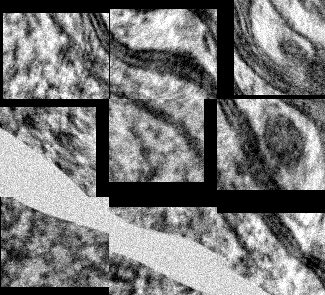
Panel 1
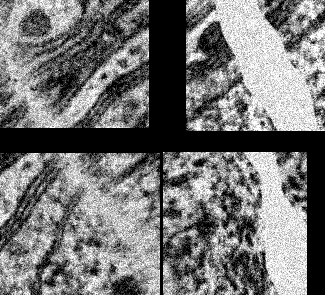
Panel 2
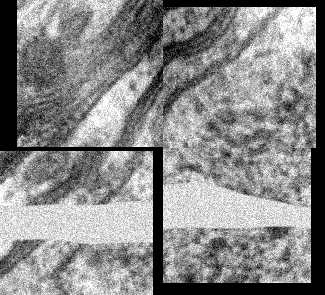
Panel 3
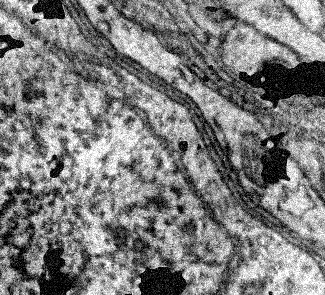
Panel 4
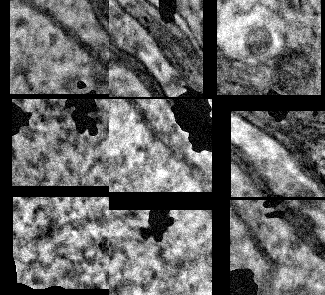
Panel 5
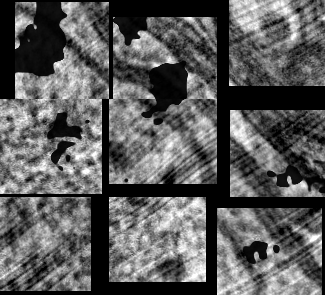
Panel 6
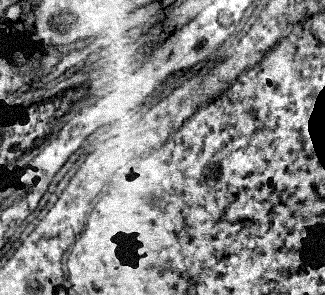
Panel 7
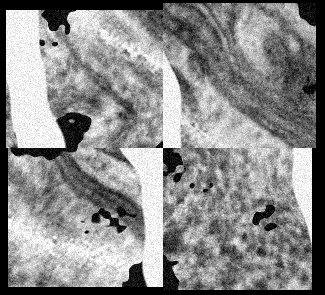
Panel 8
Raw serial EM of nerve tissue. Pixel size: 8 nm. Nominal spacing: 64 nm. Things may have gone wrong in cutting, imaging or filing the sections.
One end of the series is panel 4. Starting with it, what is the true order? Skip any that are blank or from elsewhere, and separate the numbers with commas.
4, 1, 8, 3, 5, 6, 7, 2

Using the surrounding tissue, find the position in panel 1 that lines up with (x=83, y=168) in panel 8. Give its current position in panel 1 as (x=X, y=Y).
(x=116, y=35)

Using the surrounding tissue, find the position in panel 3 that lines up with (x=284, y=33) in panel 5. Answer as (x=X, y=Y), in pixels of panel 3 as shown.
(x=43, y=20)

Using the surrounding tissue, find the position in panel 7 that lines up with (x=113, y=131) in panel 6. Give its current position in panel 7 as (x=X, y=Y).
(x=212, y=152)

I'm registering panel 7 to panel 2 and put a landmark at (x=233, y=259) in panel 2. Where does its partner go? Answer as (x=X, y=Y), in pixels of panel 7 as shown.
(x=259, y=246)

